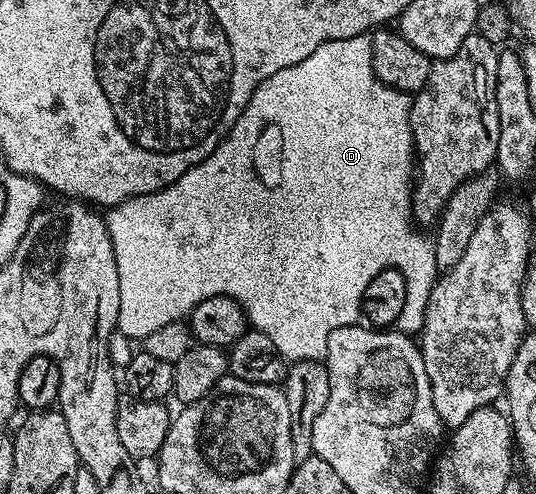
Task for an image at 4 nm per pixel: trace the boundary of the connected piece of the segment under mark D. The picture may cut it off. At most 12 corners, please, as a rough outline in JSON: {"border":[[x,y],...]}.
{"border":[[368,38],[270,74],[107,213],[119,332],[229,296],[323,361],[426,318],[409,93]]}

